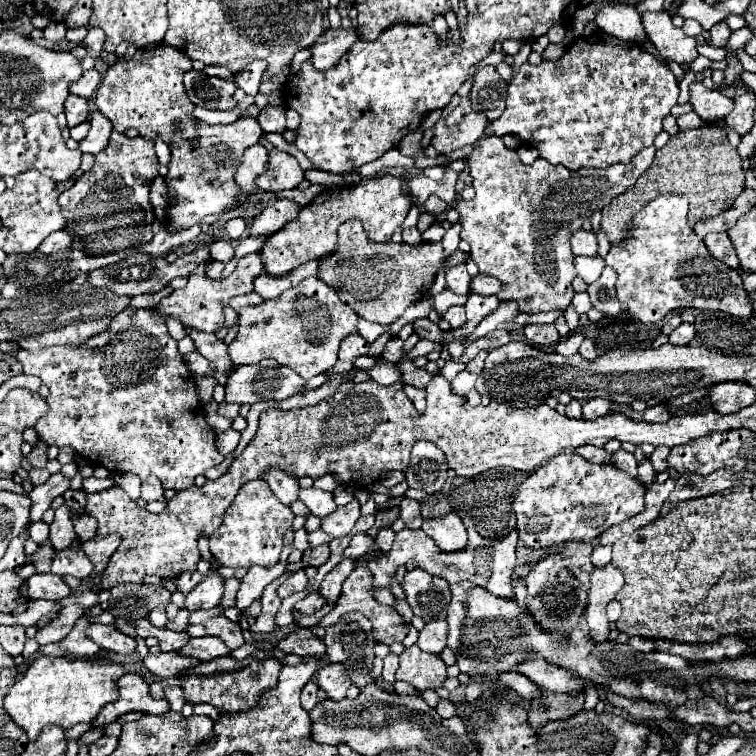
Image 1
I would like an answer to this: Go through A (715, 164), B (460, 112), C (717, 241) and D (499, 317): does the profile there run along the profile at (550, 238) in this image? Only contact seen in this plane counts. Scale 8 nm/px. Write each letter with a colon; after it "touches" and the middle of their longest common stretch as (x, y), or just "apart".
A: touches (634, 182)
B: touches (479, 137)
C: apart
D: touches (513, 302)

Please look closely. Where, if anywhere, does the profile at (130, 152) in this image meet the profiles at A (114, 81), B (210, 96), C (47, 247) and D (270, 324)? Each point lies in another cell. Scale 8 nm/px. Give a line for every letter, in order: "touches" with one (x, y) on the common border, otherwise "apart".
A: touches (145, 138)
B: apart
C: touches (71, 237)
D: apart

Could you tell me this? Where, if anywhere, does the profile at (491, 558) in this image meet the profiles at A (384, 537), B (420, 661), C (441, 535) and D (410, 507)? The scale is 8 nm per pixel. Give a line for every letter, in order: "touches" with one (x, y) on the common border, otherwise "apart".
A: touches (391, 545)
B: apart
C: touches (438, 545)
D: touches (412, 529)

